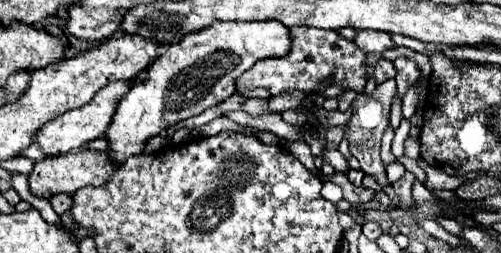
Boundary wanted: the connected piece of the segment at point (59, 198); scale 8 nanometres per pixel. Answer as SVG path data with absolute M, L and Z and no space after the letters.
M56 194L50 198L50 204L52 208L56 210L56 214L64 214L70 206L72 206L72 196L66 196L66 194Z

